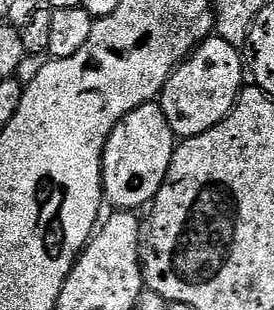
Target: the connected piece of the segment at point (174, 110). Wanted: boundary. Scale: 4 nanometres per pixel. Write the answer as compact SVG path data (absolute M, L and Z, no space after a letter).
M215 33L199 44L169 77L157 102L180 140L197 137L229 117L245 86L245 59L239 55L240 48Z

